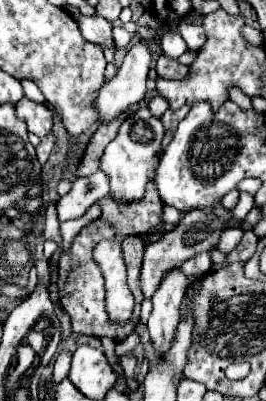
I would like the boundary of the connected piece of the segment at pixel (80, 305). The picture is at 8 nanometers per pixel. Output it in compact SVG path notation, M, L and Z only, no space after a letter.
M92 222L86 226L74 240L72 246L62 254L60 264L58 264L58 290L60 290L60 304L62 308L70 314L72 318L72 330L76 334L86 334L86 336L108 336L116 342L124 340L130 334L130 324L124 326L114 326L114 322L108 318L106 312L106 288L104 288L104 276L98 268L98 264L92 258L92 250L102 240L104 236L114 236L112 226L108 222Z

